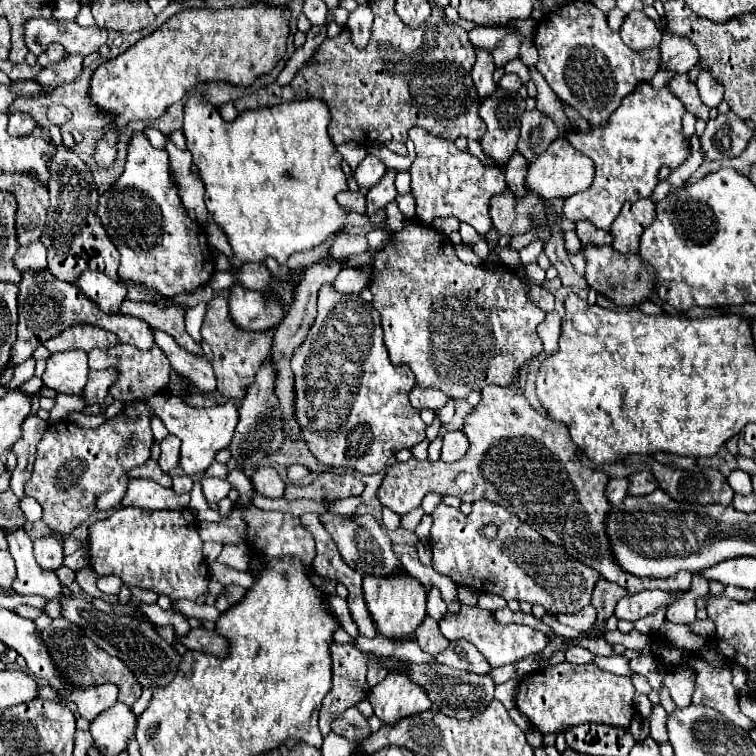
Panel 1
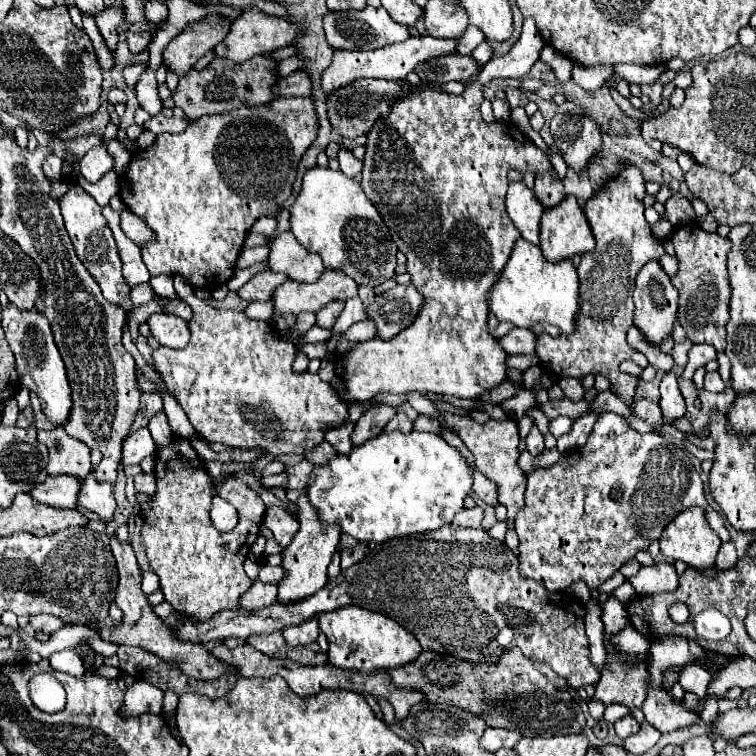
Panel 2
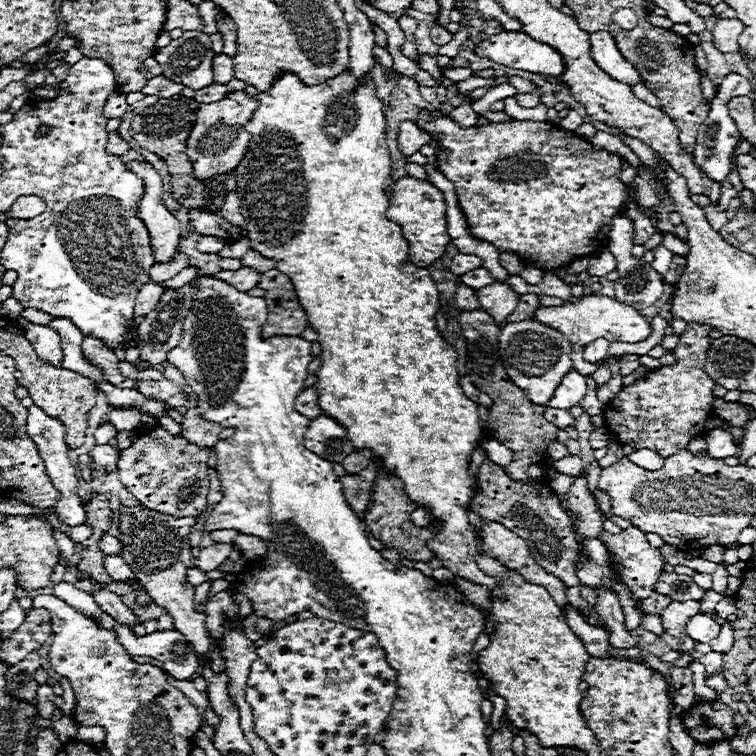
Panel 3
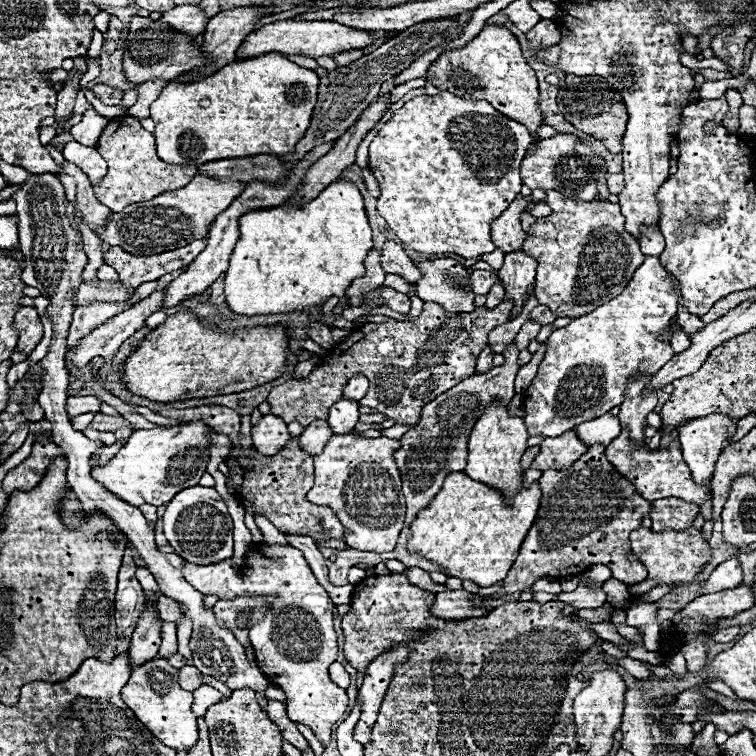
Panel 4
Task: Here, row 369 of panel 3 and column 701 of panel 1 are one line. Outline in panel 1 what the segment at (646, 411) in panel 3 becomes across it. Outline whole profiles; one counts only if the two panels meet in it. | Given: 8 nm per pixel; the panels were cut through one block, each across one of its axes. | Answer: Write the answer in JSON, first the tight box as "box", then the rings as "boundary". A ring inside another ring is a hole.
{"box":[694,658,754,732],"boundary":[[[698,658],[694,662],[694,668],[696,668],[694,704],[704,704],[704,706],[718,710],[728,720],[732,720],[736,726],[748,732],[754,723],[738,708],[738,696],[732,686],[730,666],[710,668],[704,660]]]}

